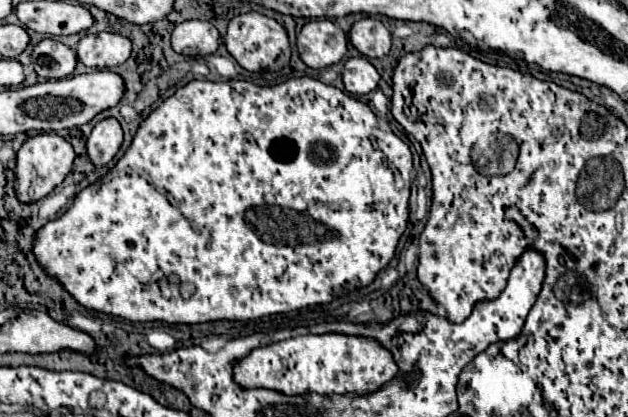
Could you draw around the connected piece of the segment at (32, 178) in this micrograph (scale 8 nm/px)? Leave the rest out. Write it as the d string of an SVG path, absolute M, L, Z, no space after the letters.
M37 134L27 138L27 142L17 152L17 198L21 202L35 202L43 196L47 196L55 186L63 182L63 178L69 174L73 166L73 146L57 136L57 134Z

